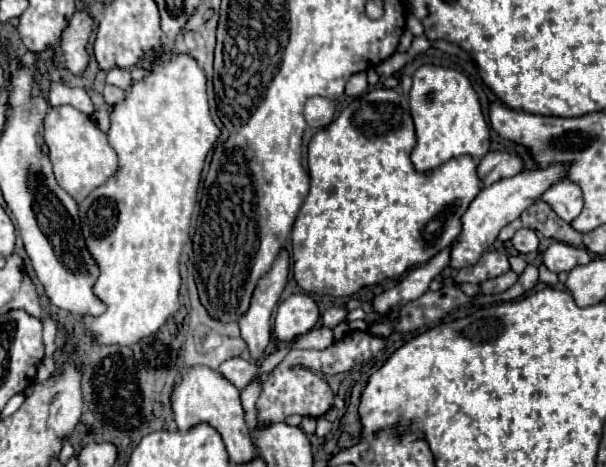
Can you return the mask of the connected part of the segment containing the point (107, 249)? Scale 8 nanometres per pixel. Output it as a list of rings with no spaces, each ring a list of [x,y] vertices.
[[[159,55],[159,57],[155,57],[151,75],[141,79],[141,81],[135,81],[131,85],[125,101],[117,103],[111,111],[111,129],[109,129],[107,137],[109,137],[109,145],[115,149],[115,153],[119,157],[119,169],[105,185],[101,185],[93,193],[89,193],[89,197],[79,205],[79,221],[81,221],[85,245],[87,245],[91,257],[97,261],[97,267],[99,267],[99,277],[93,285],[93,293],[95,293],[95,297],[99,297],[107,305],[107,311],[103,315],[97,315],[97,317],[83,315],[81,317],[85,331],[91,335],[91,339],[97,345],[133,345],[133,343],[157,333],[163,327],[163,323],[179,311],[179,287],[181,287],[179,257],[181,257],[181,249],[183,249],[185,241],[189,239],[189,225],[191,225],[191,215],[193,215],[193,209],[197,203],[197,189],[199,189],[199,179],[201,179],[201,169],[205,163],[205,157],[221,133],[219,127],[213,123],[211,113],[209,113],[207,87],[205,85],[207,85],[205,73],[199,69],[199,65],[193,57],[189,57],[189,55],[177,55],[177,57]]]

